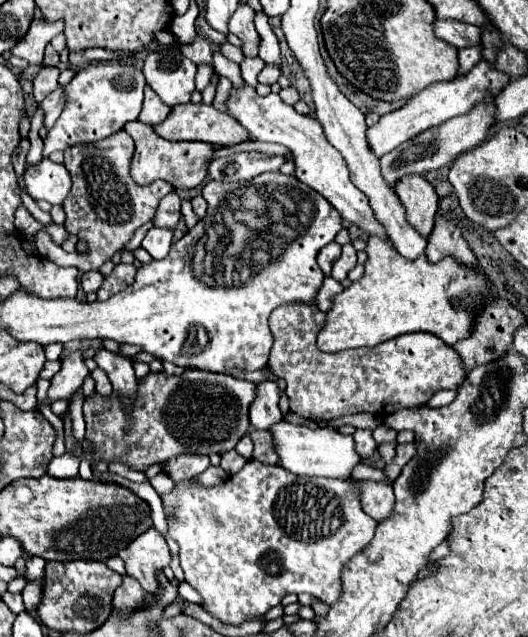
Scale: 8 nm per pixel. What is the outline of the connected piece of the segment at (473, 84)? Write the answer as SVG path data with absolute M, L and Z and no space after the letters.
M480 61L468 75L464 77L456 77L454 81L444 81L444 83L432 83L430 87L422 89L420 93L416 93L412 99L408 99L408 103L388 115L382 115L380 121L372 127L368 127L366 131L366 139L370 141L370 151L376 157L382 157L390 151L394 151L400 143L416 137L418 133L436 127L456 115L468 113L474 103L482 101L488 93L500 93L506 85L506 75L500 73L498 69L490 67L486 61Z

